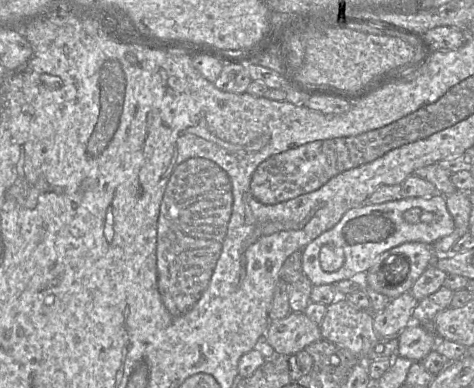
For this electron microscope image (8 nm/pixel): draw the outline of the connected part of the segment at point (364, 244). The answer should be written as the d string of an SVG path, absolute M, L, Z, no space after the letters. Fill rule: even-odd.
M435 193L430 197L411 197L400 200L388 201L380 204L365 203L348 210L342 219L330 230L322 233L316 239L307 244L302 250L302 272L310 279L314 286L324 284L336 284L346 279L362 279L373 265L375 259L383 252L405 242L422 242L433 245L439 239L448 236L455 229L453 217L448 211L445 196ZM406 210L413 210L414 223L404 220L402 215ZM325 246L341 248L345 255L343 266L334 272L326 272L322 269L319 255Z

